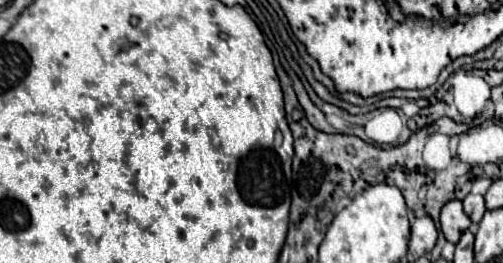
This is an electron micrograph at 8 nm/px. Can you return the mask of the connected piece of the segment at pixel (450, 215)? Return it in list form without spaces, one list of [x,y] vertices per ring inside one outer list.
[[[449,201],[441,209],[441,231],[445,233],[445,239],[455,245],[459,241],[461,233],[465,233],[467,229],[473,229],[473,223],[465,215],[461,201]]]

